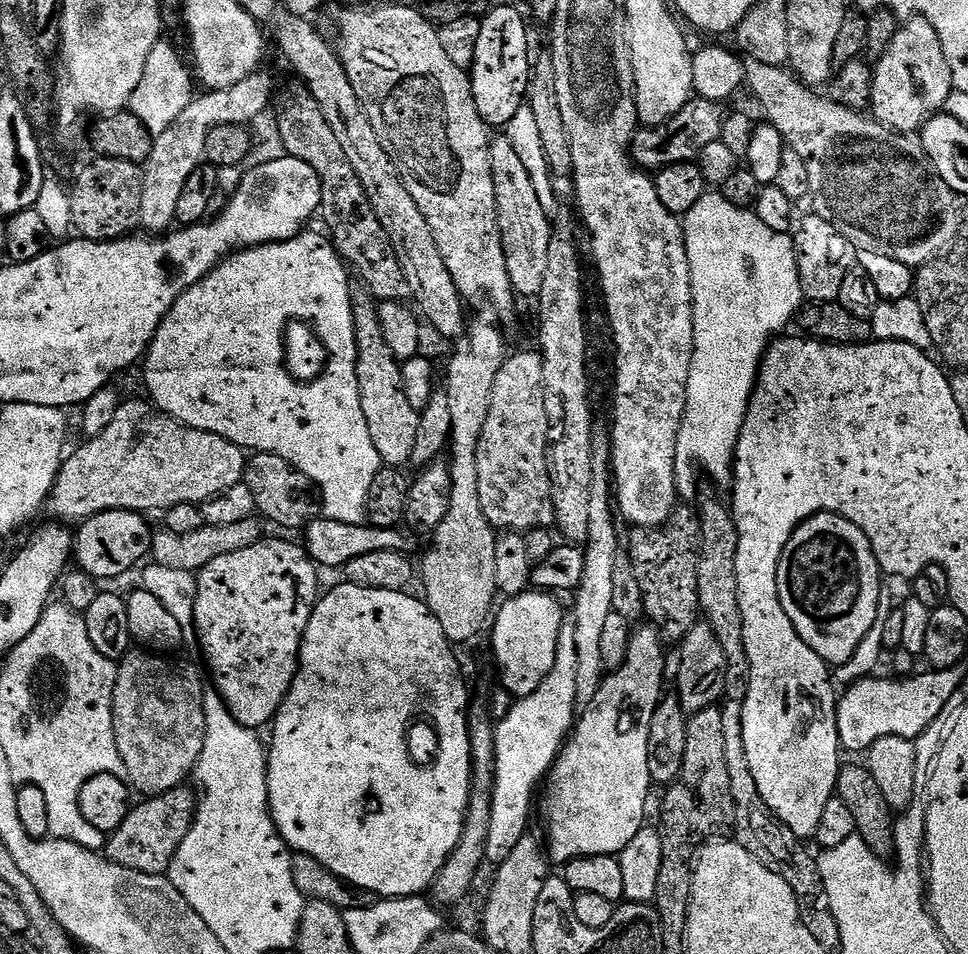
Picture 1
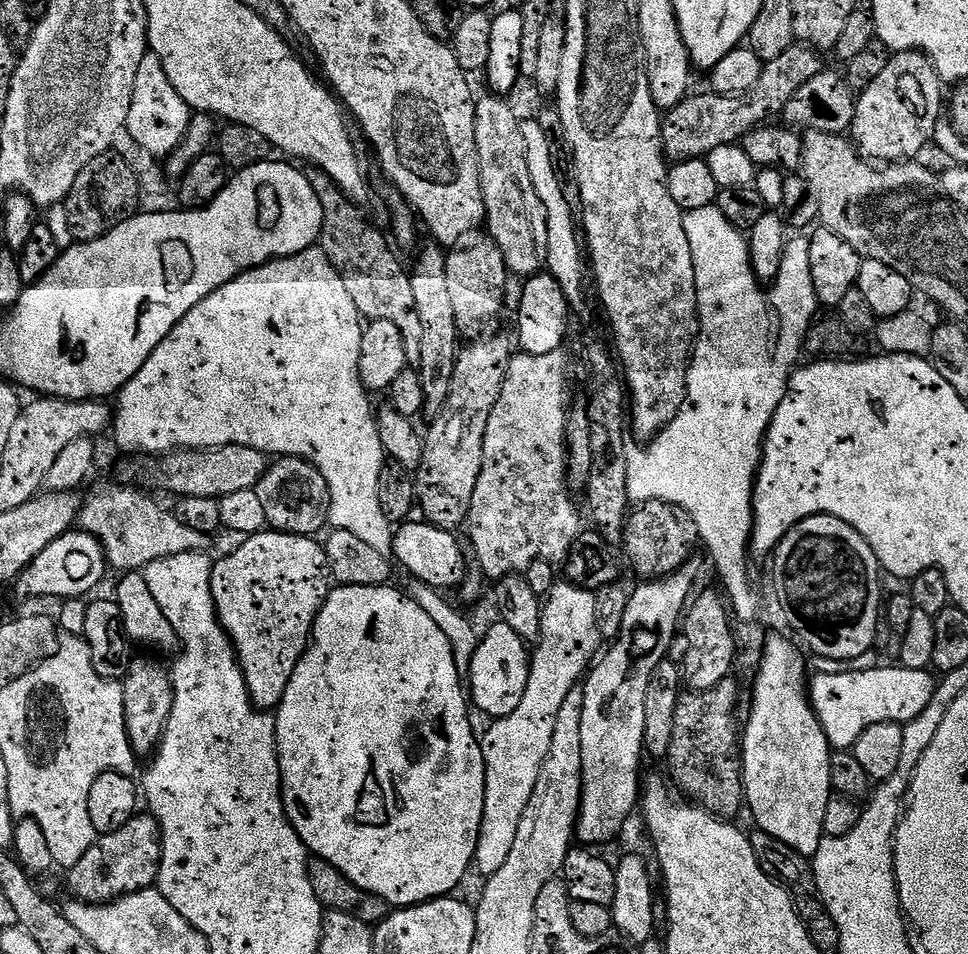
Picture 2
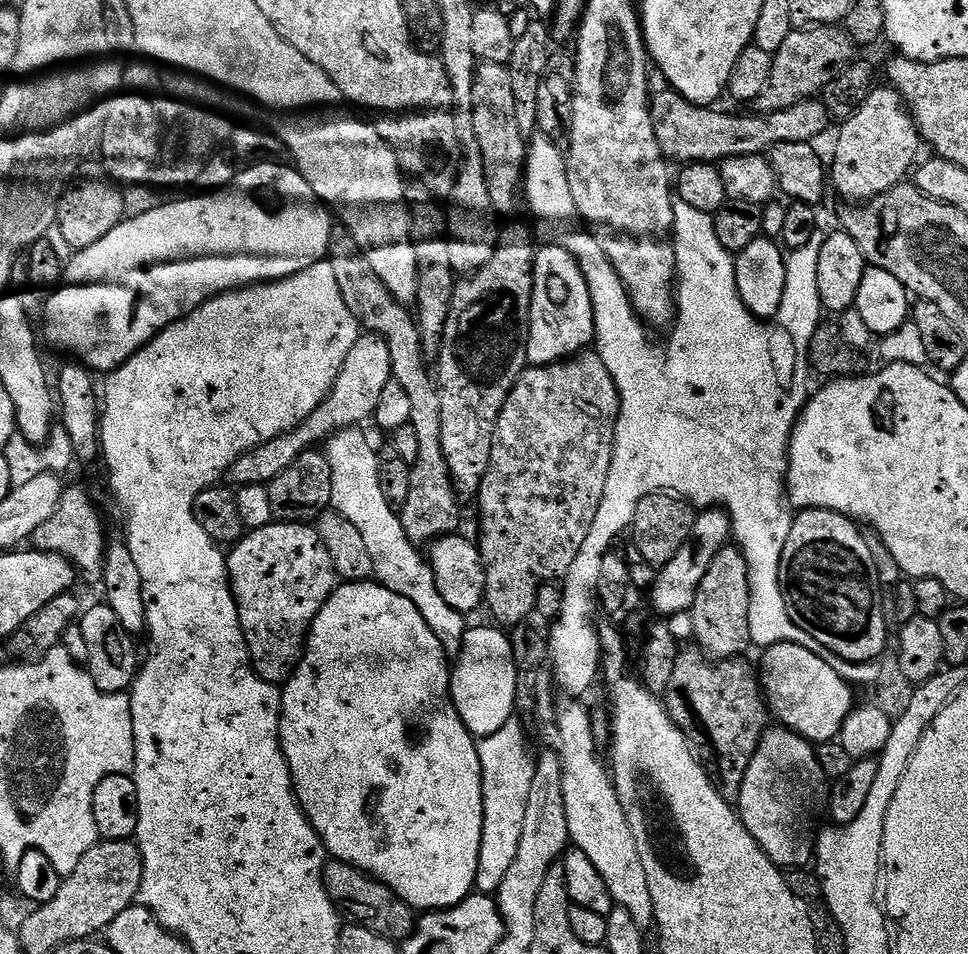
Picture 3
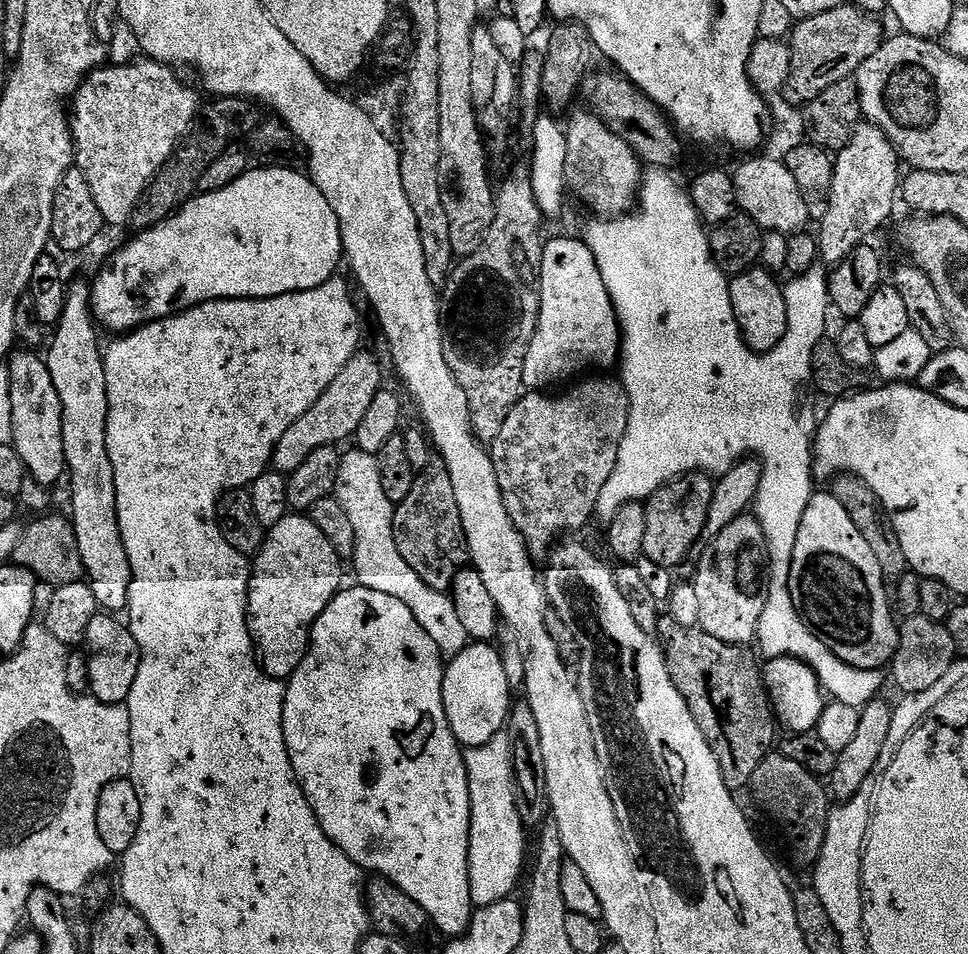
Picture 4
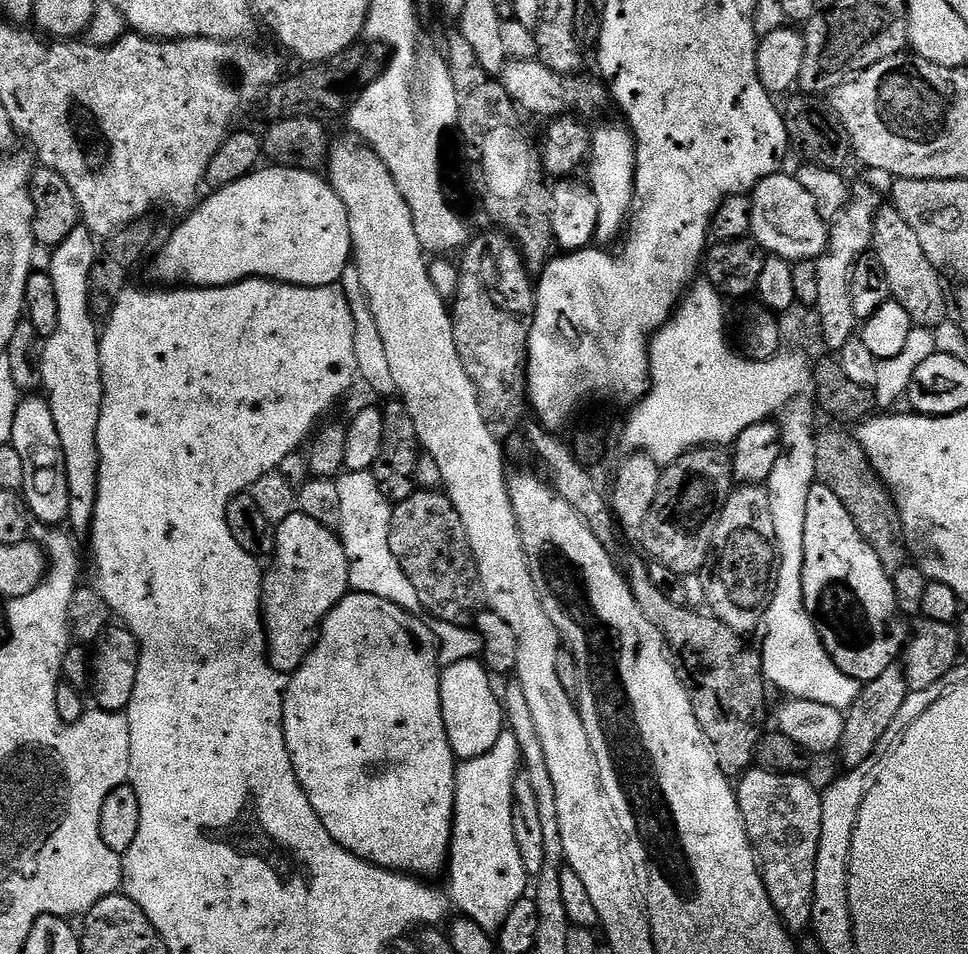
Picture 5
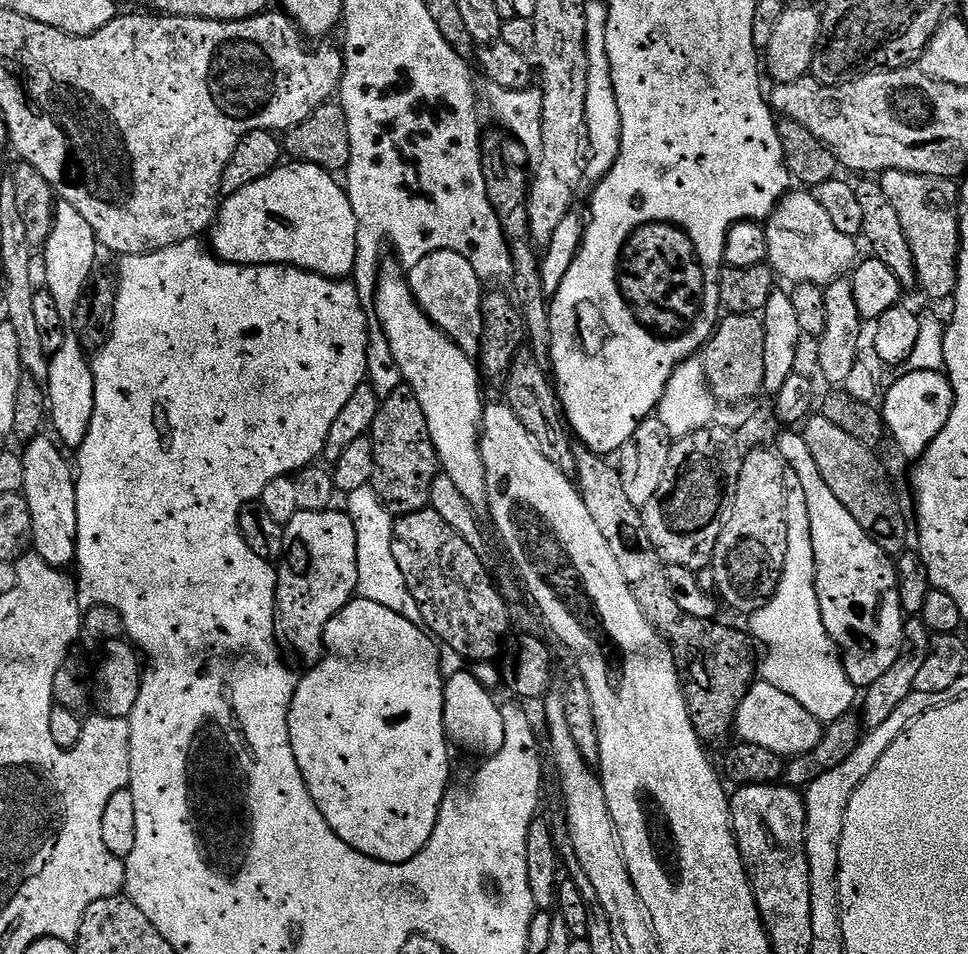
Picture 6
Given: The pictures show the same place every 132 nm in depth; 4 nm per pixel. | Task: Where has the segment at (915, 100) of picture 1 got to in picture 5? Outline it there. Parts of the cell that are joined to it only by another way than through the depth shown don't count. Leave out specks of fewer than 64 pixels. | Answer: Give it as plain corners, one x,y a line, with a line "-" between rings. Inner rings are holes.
860,184
851,189
850,195
848,197
848,205
844,207
843,212
840,213
839,216
836,217
835,220
831,221
830,227
828,229
828,250
820,255
820,257
816,260
816,269
818,270
818,302
816,303
815,310
821,318
821,328
819,335
824,338
824,344
829,348
829,353
839,354
839,352
844,349
845,346
854,339
858,332
858,321
856,319
856,315
854,314
854,302
850,299
850,286
848,285
850,281
852,281
852,271
854,270
854,266
858,262
858,258
860,256
865,255
871,249
872,246
872,235
874,234
874,218
876,217
876,212
879,208
882,207
882,200
879,200
876,197
876,192
871,188
868,184

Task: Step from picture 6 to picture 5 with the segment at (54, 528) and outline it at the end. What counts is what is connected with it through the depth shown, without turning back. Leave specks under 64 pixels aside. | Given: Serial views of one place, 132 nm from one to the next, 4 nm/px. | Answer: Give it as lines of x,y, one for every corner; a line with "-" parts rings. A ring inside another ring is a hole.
28,394
21,399
18,414
14,414
11,446
18,450
19,456
22,457
22,467
26,470
22,495
28,504
33,521
63,525
70,510
66,458
62,454
62,442
58,439
58,426
54,426
54,414
43,395

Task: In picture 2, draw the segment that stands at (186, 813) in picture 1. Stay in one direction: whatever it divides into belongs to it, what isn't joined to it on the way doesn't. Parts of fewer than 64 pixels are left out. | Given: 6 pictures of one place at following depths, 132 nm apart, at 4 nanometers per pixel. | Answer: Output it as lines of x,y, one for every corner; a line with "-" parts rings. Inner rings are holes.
137,814
126,826
103,833
76,865
67,869
68,888
77,901
86,904
107,904
119,896
151,888
160,878
161,854
160,822
150,814

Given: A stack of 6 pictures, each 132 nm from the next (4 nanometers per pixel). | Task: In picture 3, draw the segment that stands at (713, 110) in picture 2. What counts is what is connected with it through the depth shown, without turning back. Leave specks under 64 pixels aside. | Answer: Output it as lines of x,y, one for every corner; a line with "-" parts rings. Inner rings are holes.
800,26
792,31
790,38
782,42
782,46
774,53
774,71
770,74
770,79
766,81
766,90
758,94
754,102
754,108
757,113
777,112
786,110
803,100
811,100
819,97
826,86
830,86
848,69
848,65
853,63
854,57
858,52
857,45
852,43
847,32
840,26

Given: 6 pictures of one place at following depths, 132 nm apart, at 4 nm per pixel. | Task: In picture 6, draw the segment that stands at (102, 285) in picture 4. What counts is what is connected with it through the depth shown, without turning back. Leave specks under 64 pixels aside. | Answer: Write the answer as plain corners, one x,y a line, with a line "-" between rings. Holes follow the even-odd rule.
288,162
266,174
266,178
258,178
258,182
242,186
238,194
227,197
219,205
210,229
211,251
217,260
225,260
227,264
282,264
326,276
329,280
351,277
356,261
356,239
360,223
354,218
347,191
341,181
339,184
336,180
339,179
324,168

